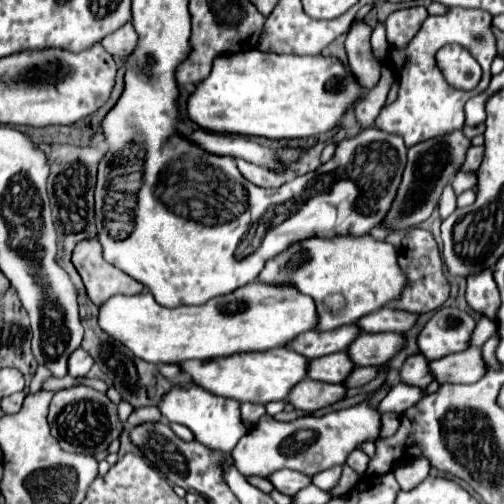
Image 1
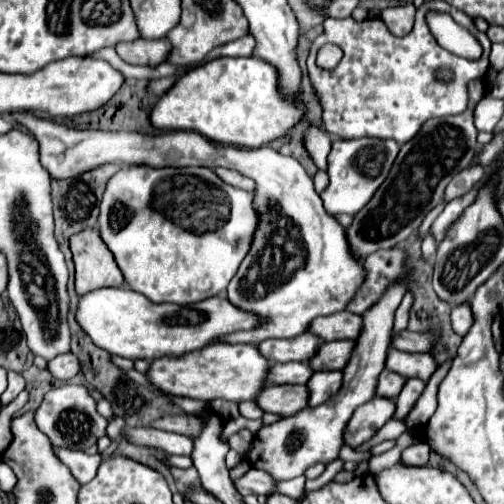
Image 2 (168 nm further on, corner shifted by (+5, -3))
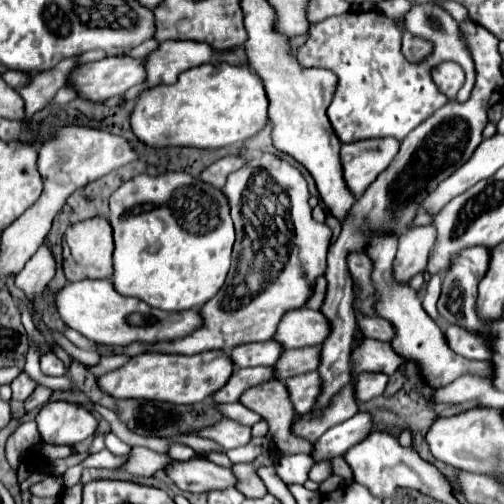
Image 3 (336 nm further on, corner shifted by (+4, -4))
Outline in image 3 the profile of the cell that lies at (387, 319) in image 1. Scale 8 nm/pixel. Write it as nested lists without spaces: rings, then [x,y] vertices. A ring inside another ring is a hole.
[[[300,308],[288,312],[274,336],[284,348],[304,348],[304,346],[316,346],[322,344],[330,336],[330,322],[322,312]]]

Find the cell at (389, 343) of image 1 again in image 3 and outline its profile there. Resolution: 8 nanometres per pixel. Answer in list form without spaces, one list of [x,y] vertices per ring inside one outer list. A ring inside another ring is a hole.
[[[310,346],[310,348],[298,348],[298,350],[286,350],[278,364],[276,364],[276,378],[286,380],[290,376],[306,374],[318,370],[318,348],[320,346]]]

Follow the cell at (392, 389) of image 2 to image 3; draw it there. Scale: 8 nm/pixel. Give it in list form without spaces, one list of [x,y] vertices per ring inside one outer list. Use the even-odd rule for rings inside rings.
[[[362,372],[356,376],[356,400],[368,402],[372,398],[378,398],[384,394],[390,378],[386,374],[374,374],[374,372]]]

